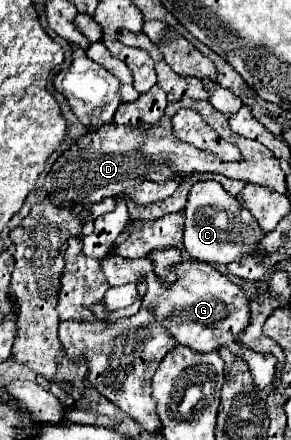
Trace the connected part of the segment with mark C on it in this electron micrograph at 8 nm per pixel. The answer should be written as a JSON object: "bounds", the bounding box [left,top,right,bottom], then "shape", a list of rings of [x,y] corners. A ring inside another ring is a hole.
{"bounds":[185,181,263,265],"shape":[[[197,181],[189,191],[189,201],[185,207],[185,251],[205,263],[227,265],[243,259],[243,255],[255,255],[259,259],[259,243],[263,241],[263,231],[259,231],[259,223],[251,219],[251,211],[241,207],[235,197],[225,193],[225,189],[217,181]]]}

